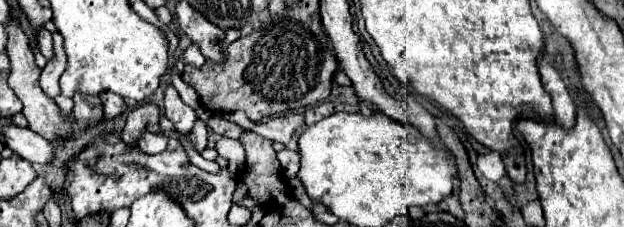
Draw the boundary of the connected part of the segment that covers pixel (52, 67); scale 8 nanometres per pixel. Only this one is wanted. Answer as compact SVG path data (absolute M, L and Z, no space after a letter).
M54 32L54 58L46 62L42 74L40 74L40 86L44 90L44 94L48 94L50 98L60 94L60 86L58 80L66 68L66 54L64 54L64 38Z

